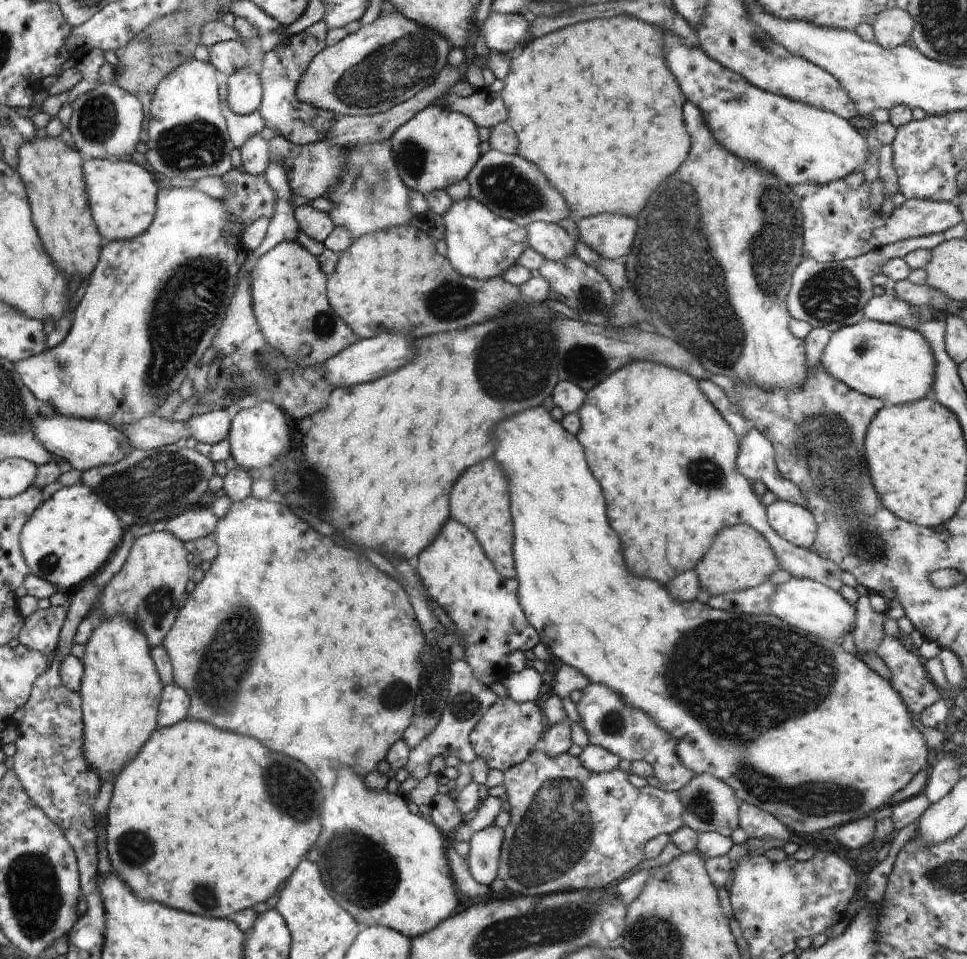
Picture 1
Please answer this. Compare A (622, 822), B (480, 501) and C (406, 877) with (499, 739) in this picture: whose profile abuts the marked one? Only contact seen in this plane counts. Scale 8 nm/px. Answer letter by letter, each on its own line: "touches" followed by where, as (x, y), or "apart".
A: touches (522, 761)
B: apart
C: apart

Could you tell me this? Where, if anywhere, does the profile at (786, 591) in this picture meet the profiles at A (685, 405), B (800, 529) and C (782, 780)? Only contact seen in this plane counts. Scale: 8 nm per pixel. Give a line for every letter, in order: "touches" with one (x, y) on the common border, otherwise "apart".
A: touches (817, 581)
B: apart
C: touches (800, 629)

